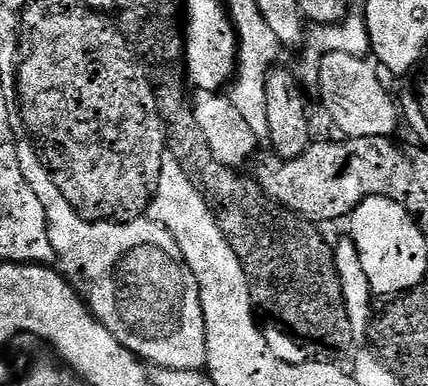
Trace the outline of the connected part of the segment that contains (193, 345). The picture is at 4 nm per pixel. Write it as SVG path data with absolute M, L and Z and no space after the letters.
M31 138L16 139L18 165L22 165L22 177L30 184L30 189L38 193L42 209L46 209L46 221L50 233L50 245L54 245L56 263L61 275L83 299L93 317L116 338L127 351L133 351L136 358L147 361L153 368L166 370L205 370L206 357L206 321L202 313L200 286L186 261L178 241L162 225L141 217L129 223L91 223L83 219L62 197L54 177L44 164L44 158L36 150Z

